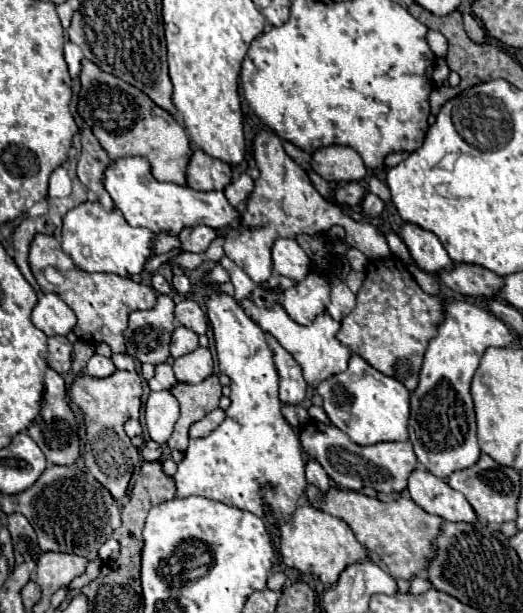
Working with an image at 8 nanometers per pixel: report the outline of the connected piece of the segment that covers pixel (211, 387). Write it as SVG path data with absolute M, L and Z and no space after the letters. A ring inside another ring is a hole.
M211 374L209 378L205 378L199 384L175 384L171 388L171 392L181 406L181 416L175 424L175 434L169 438L167 446L171 450L185 452L187 440L189 440L189 436L187 436L189 426L219 406L221 384L219 384L219 378L215 374ZM199 410L203 414L199 414Z

